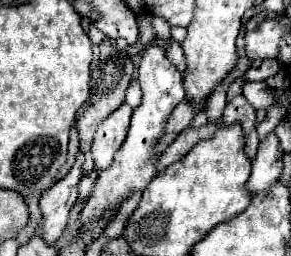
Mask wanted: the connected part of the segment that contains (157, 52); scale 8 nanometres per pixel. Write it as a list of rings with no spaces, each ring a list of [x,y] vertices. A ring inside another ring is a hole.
[[[147,44],[143,50],[141,64],[139,64],[139,84],[143,90],[143,102],[133,112],[131,128],[127,132],[127,138],[125,138],[121,150],[117,152],[117,158],[113,160],[113,164],[107,170],[99,172],[93,196],[83,210],[85,220],[83,220],[81,228],[89,226],[89,222],[93,222],[93,218],[111,216],[115,212],[115,206],[123,204],[131,192],[145,190],[147,184],[155,178],[157,156],[153,156],[153,146],[159,142],[161,132],[165,130],[167,118],[173,112],[173,108],[185,100],[183,74],[169,62],[165,48],[161,48],[159,44]]]

